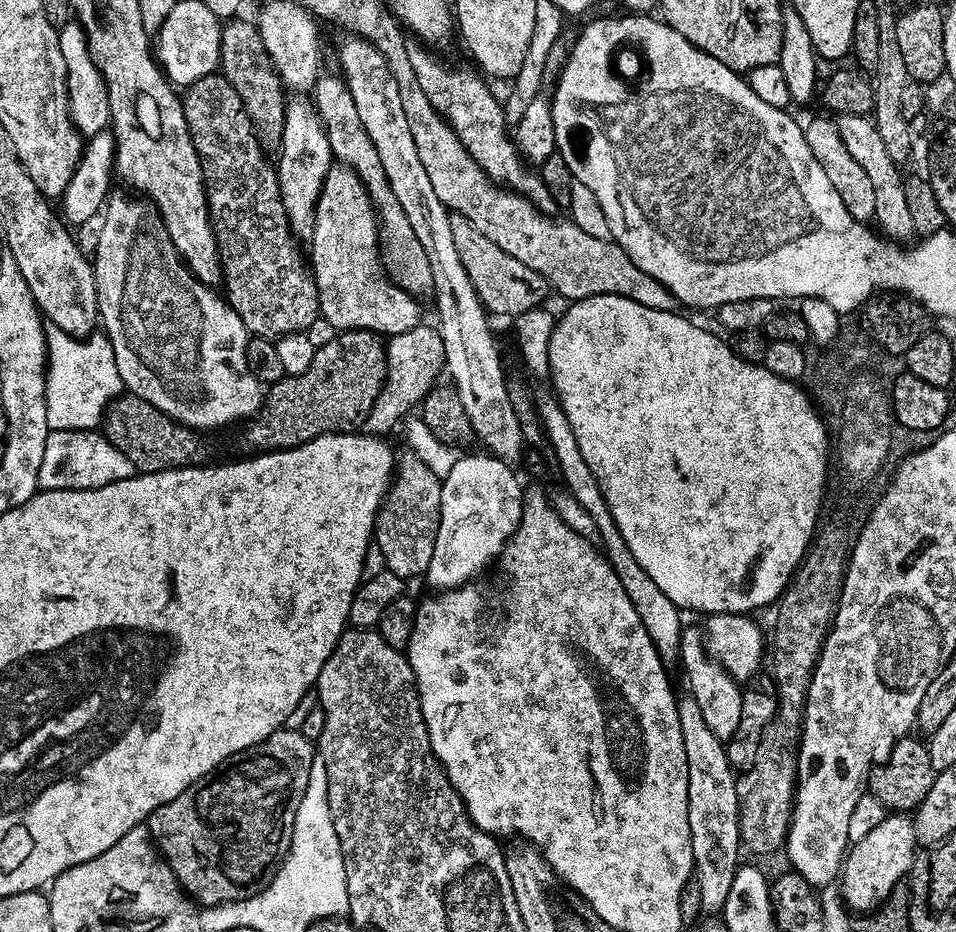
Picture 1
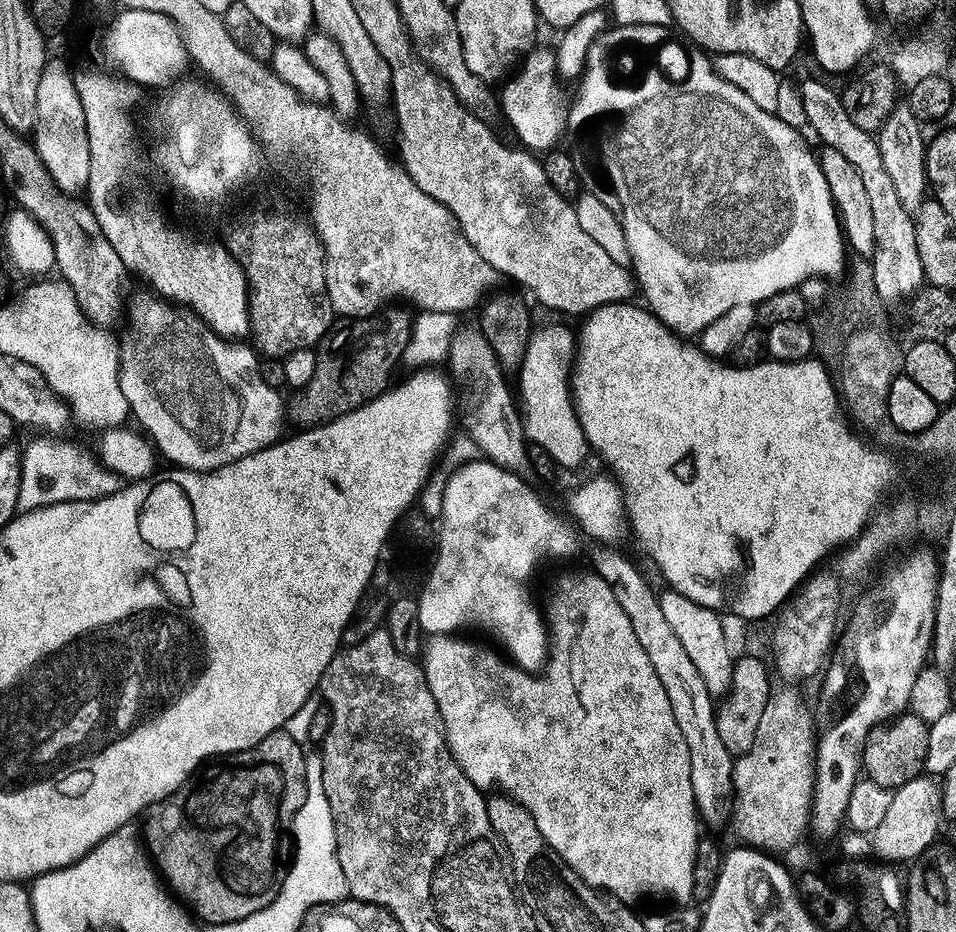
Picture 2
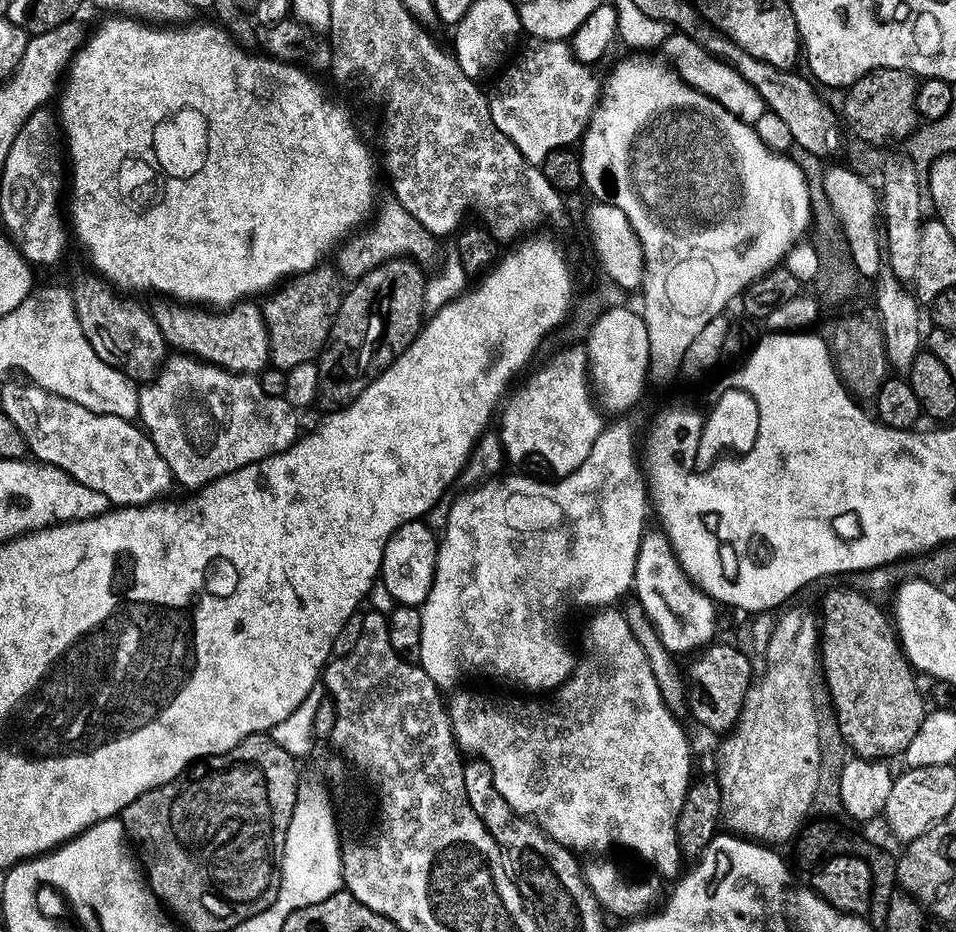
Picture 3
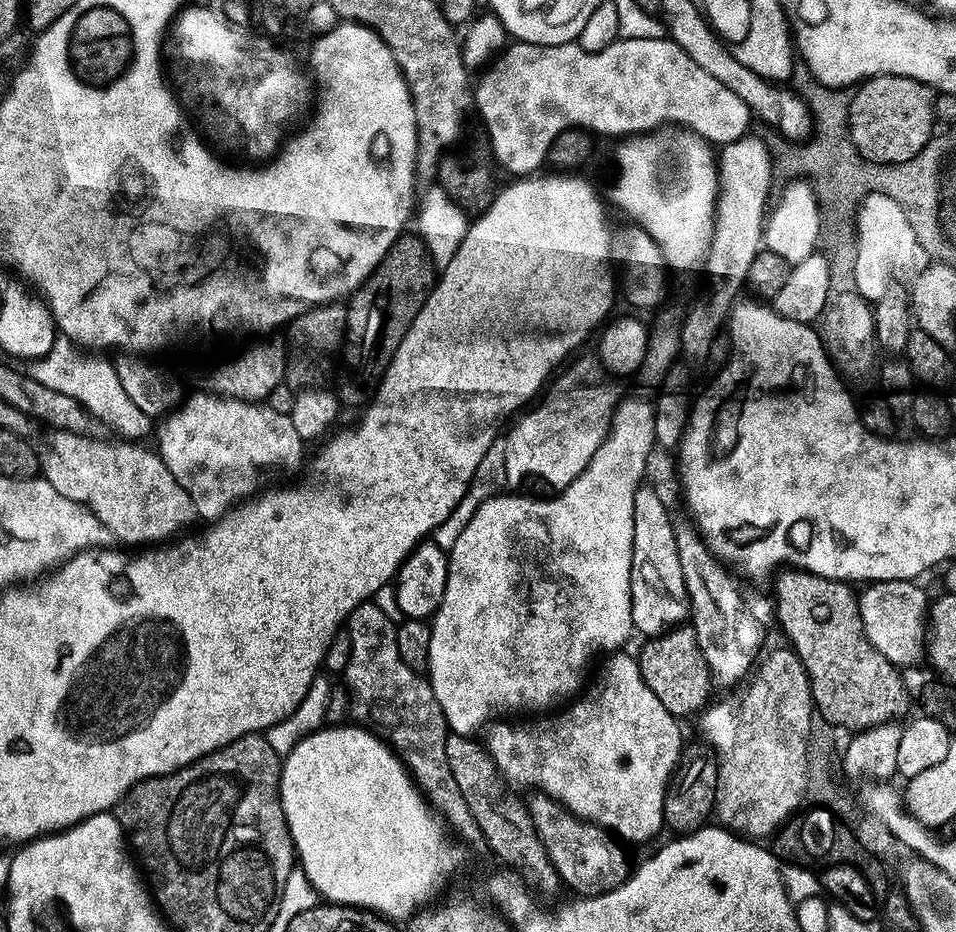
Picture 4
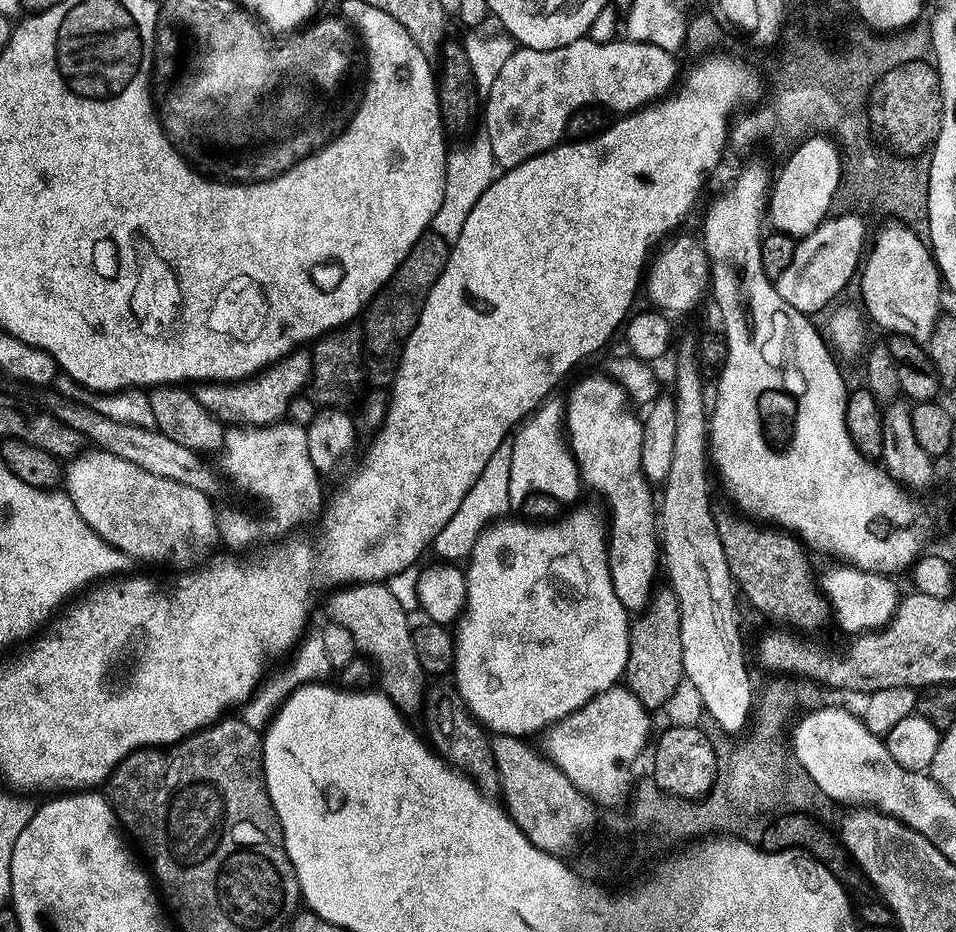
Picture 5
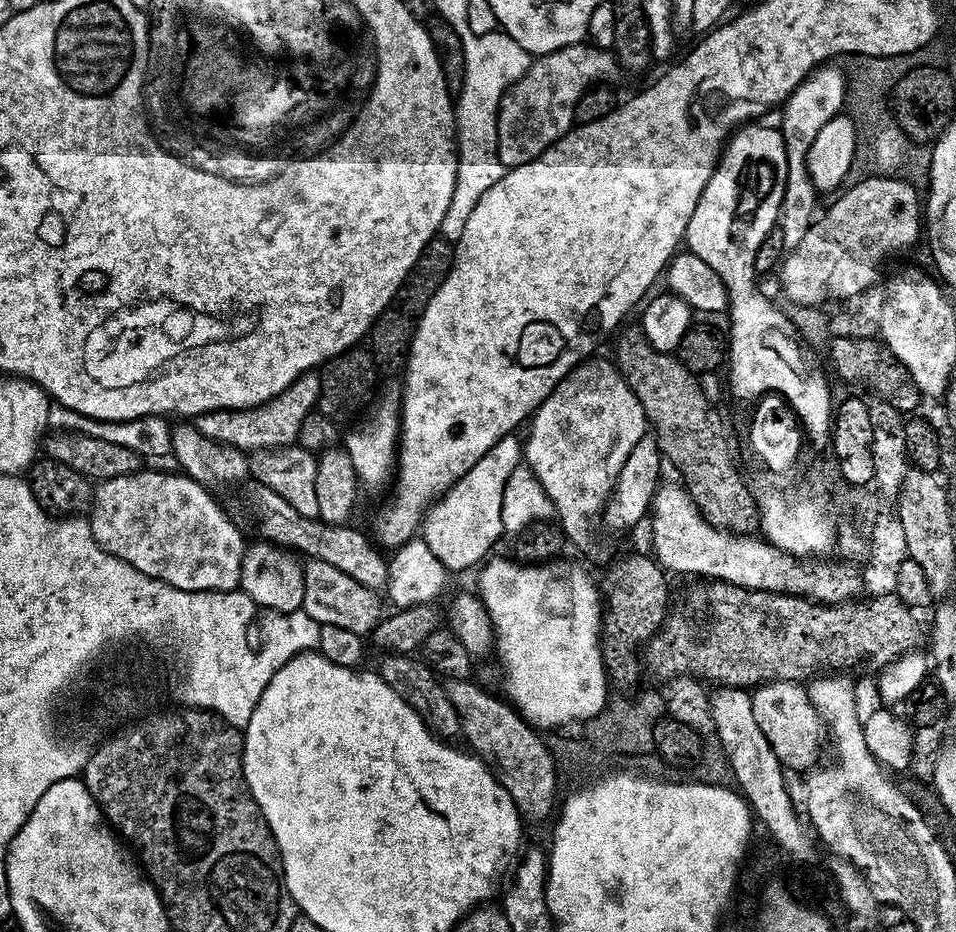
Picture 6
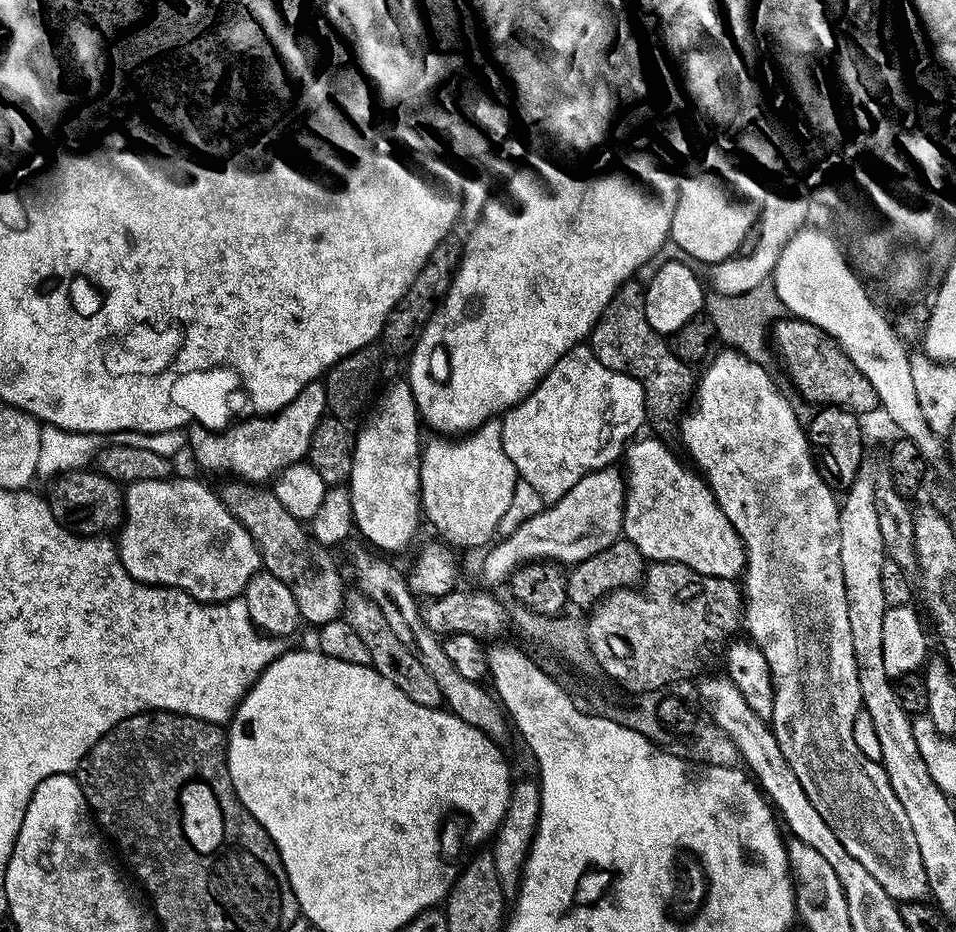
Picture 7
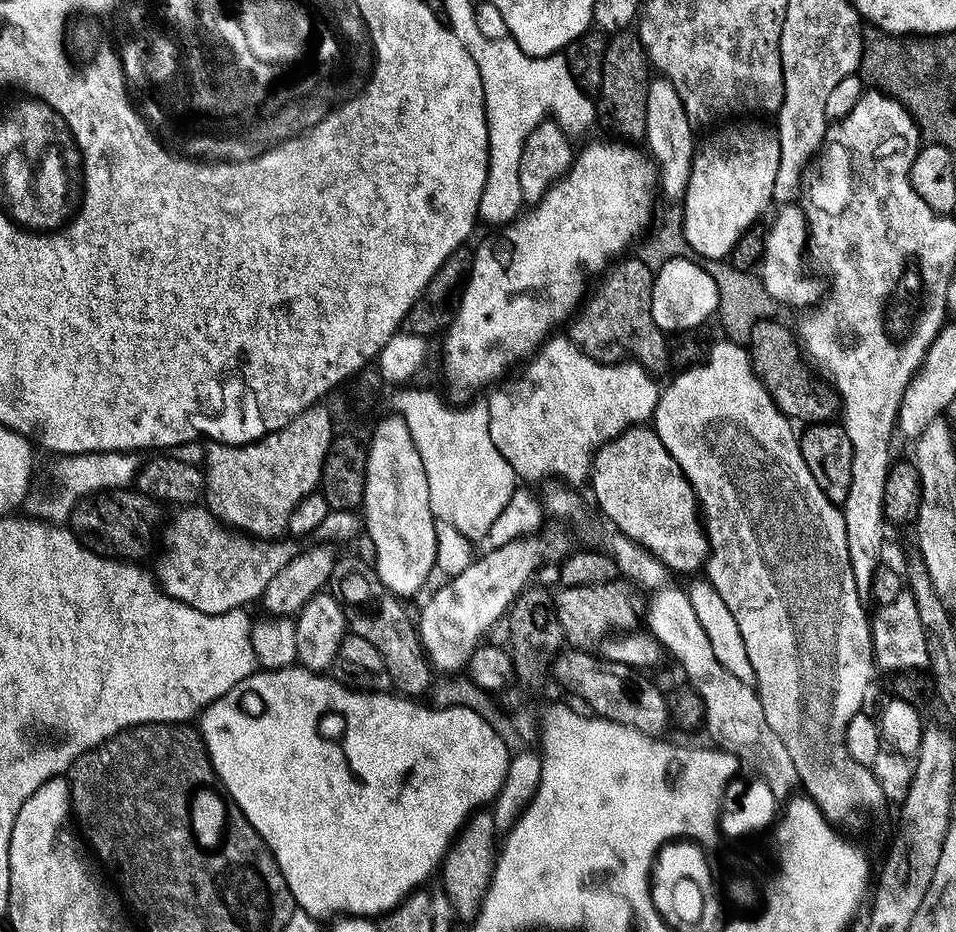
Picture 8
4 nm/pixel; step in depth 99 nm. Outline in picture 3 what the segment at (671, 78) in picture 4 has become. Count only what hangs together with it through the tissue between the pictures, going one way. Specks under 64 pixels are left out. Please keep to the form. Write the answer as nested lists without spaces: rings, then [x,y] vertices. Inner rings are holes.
[[[683,34],[669,35],[662,45],[662,51],[672,59],[671,67],[676,75],[691,88],[717,100],[727,112],[747,124],[754,125],[758,118],[762,118],[766,111],[762,94],[758,94],[758,90],[754,90],[754,86],[750,86],[750,82],[746,82],[746,78],[742,78],[742,74],[738,74],[731,64],[710,55],[705,48],[698,46],[698,42]],[[532,38],[527,42],[529,44],[525,46],[524,53],[495,77],[496,85],[493,86],[492,92],[490,88],[487,98],[494,126],[498,126],[498,130],[502,130],[502,134],[506,134],[510,142],[514,142],[526,162],[540,166],[543,165],[546,154],[550,154],[555,148],[575,145],[583,137],[588,120],[601,99],[602,80],[592,73],[595,71],[589,65],[578,62],[578,58],[565,41]]]

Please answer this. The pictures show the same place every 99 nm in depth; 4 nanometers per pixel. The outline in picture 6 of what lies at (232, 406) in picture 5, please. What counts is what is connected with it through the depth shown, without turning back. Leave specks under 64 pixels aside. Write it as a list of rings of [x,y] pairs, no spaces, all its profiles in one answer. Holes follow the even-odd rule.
[[[313,370],[303,372],[293,384],[282,390],[282,394],[273,400],[267,400],[258,408],[204,412],[195,417],[194,423],[198,431],[214,442],[229,444],[236,451],[245,454],[259,454],[265,450],[279,450],[295,445],[300,435],[302,418],[314,411],[319,402],[320,372]]]

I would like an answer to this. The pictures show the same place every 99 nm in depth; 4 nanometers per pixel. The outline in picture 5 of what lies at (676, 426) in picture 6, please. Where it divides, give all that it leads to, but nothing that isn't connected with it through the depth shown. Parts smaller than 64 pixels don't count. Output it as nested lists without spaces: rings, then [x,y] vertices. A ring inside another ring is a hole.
[[[716,512],[716,529],[739,595],[743,599],[745,596],[762,615],[776,620],[772,622],[777,625],[792,630],[822,627],[830,620],[830,609],[817,581],[815,584],[808,573],[805,545],[783,530],[732,512]]]

